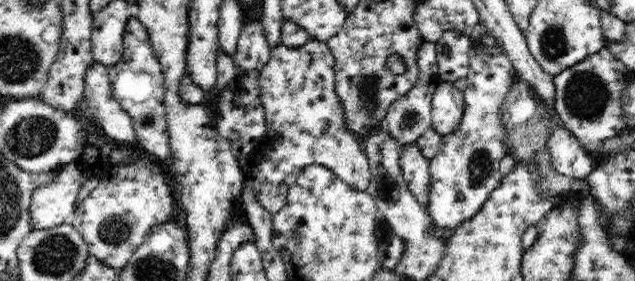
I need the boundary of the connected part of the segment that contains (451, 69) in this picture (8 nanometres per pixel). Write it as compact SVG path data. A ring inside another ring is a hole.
M445 31L436 42L439 79L453 84L470 72L471 39L466 32Z

